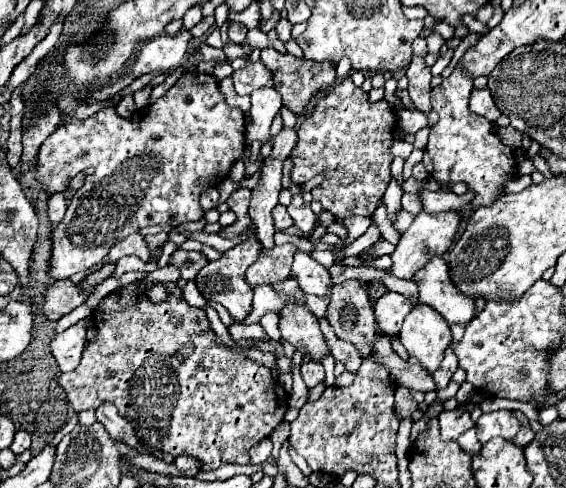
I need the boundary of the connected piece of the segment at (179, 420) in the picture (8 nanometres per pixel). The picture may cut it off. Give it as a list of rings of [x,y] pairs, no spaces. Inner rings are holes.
[[[166,282],[164,286],[166,286],[166,290],[170,294],[168,300],[164,300],[164,302],[152,302],[146,296],[146,292],[144,292],[146,286],[142,290],[138,290],[134,284],[130,284],[126,288],[120,288],[120,290],[112,292],[112,294],[108,294],[108,296],[104,296],[98,302],[98,306],[94,308],[94,326],[96,326],[98,334],[96,334],[94,340],[90,340],[86,344],[80,366],[76,370],[66,372],[66,374],[60,376],[60,386],[68,394],[68,402],[74,406],[76,412],[96,409],[104,402],[110,402],[110,404],[114,404],[118,408],[118,414],[120,416],[124,416],[126,420],[132,420],[132,426],[134,426],[136,434],[146,444],[150,444],[150,446],[154,446],[158,450],[164,450],[164,452],[172,454],[174,458],[176,456],[182,456],[182,454],[194,456],[194,458],[198,458],[202,462],[202,470],[214,470],[214,468],[218,468],[218,466],[226,463],[248,464],[250,460],[250,448],[256,446],[262,438],[268,438],[272,434],[272,430],[284,420],[286,406],[288,406],[288,394],[286,394],[286,390],[280,386],[280,382],[272,376],[272,372],[266,366],[250,360],[248,356],[240,354],[238,350],[232,350],[232,348],[224,346],[216,338],[214,330],[210,328],[210,322],[208,322],[204,310],[186,304],[186,300],[182,298],[182,290],[174,282]]]

